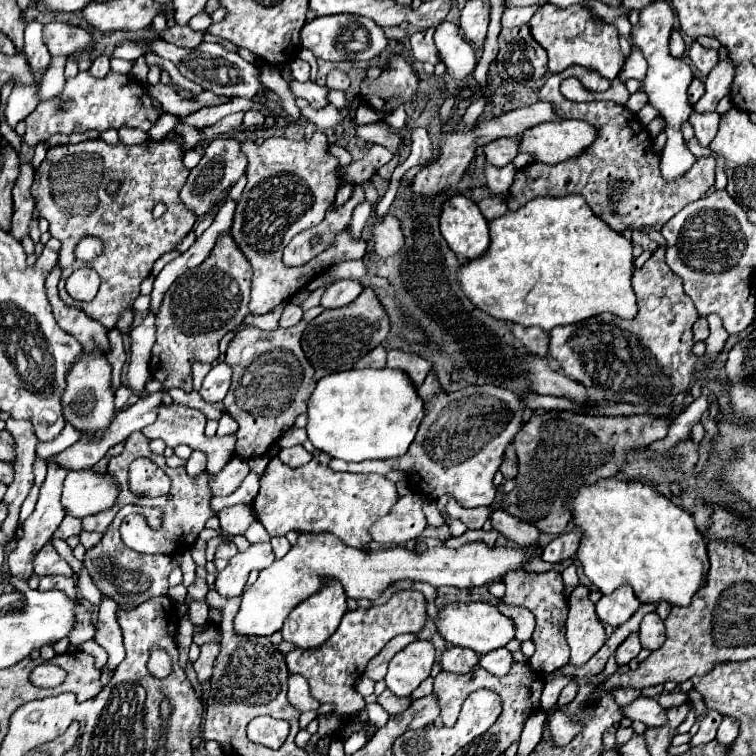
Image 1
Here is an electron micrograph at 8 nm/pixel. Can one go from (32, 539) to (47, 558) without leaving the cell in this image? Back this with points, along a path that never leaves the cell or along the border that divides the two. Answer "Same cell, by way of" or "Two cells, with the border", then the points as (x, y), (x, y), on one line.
Two cells, with the border (34, 573), (32, 563), (35, 559), (35, 556), (39, 553), (39, 550), (41, 550), (41, 548), (45, 546), (45, 544), (50, 543)

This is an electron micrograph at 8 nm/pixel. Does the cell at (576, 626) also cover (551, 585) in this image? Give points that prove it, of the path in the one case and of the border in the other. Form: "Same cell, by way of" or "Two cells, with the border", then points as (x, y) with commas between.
Two cells, with the border (568, 597), (570, 608), (566, 623), (566, 639), (567, 644), (570, 648), (569, 663)

